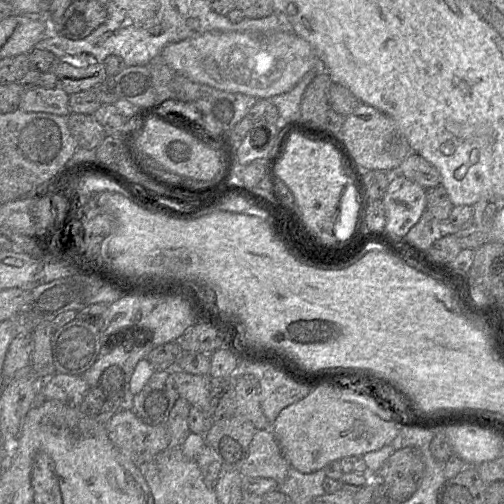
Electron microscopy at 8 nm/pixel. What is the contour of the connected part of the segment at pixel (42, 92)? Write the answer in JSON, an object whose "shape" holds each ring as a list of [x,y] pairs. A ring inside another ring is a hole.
{"shape":[[[41,86],[23,93],[19,109],[25,112],[44,112],[67,117],[69,95],[60,87],[47,89]]]}

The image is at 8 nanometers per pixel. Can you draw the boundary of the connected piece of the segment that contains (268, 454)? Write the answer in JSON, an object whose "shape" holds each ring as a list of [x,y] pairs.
{"shape":[[[271,429],[258,430],[249,445],[247,458],[240,468],[243,478],[271,478],[278,484],[287,477],[289,464]]]}

